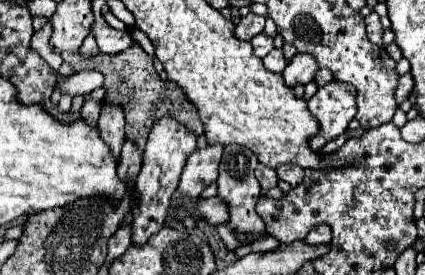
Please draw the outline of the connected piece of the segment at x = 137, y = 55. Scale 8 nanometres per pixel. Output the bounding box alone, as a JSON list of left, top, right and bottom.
[61,43,203,151]

